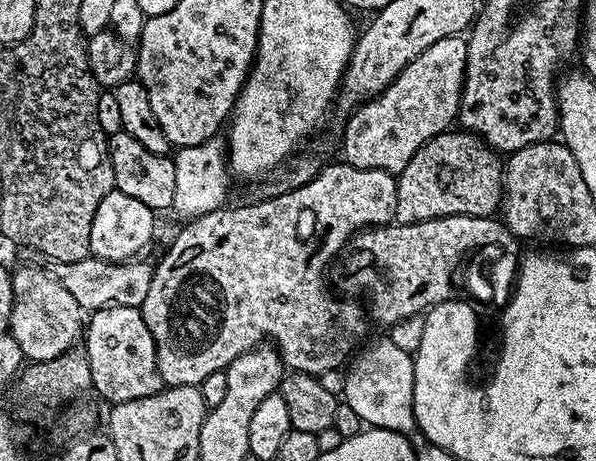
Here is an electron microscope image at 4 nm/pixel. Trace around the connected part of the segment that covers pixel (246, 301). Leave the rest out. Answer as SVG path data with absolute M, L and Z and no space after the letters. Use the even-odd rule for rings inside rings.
M339 160L336 166L324 165L317 177L304 186L297 186L294 190L286 190L274 198L263 198L259 202L251 202L248 206L235 206L221 210L210 211L199 217L192 218L186 223L187 227L176 236L167 250L167 255L160 260L159 266L154 267L149 284L149 296L145 296L143 305L143 319L149 324L149 332L153 332L155 351L157 352L157 368L161 372L164 387L169 386L197 386L202 387L206 378L213 376L218 370L226 371L227 365L237 356L254 350L264 340L270 340L277 347L284 367L297 374L314 374L316 376L339 370L352 357L353 351L364 341L363 333L367 330L368 315L355 302L346 302L345 299L335 299L327 291L323 283L323 273L327 265L346 247L351 235L366 230L372 226L385 226L394 219L397 208L397 178L396 175L384 170L370 170L348 166L346 161Z

